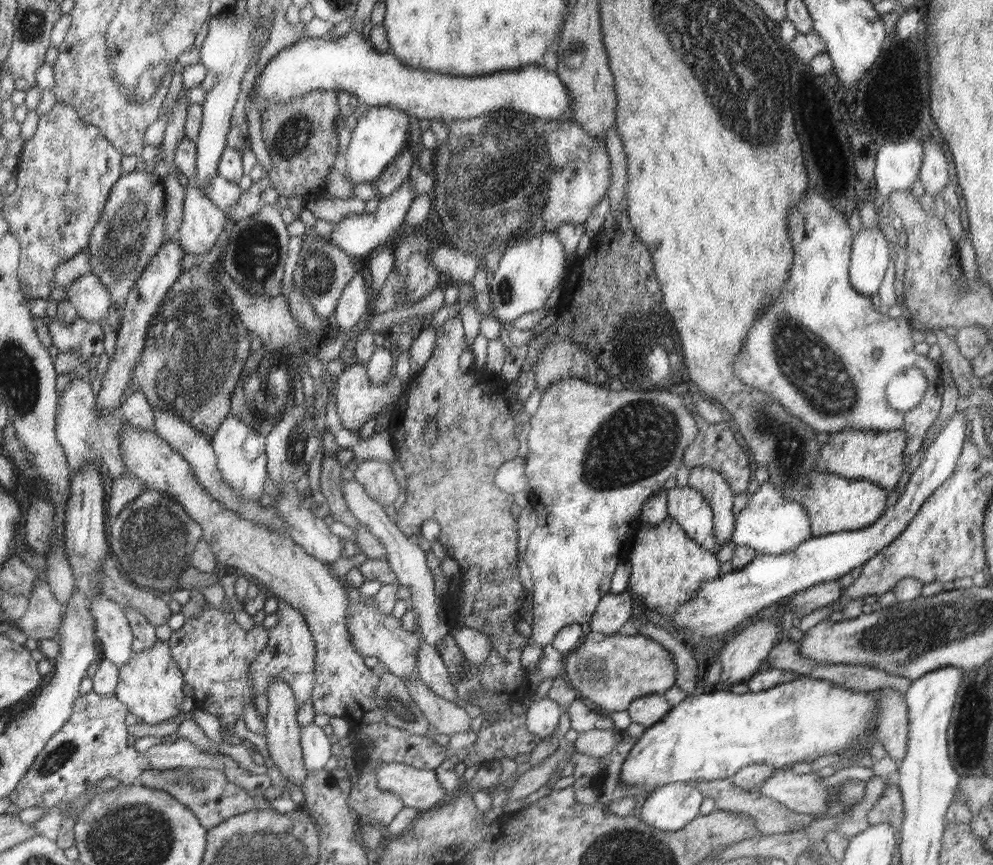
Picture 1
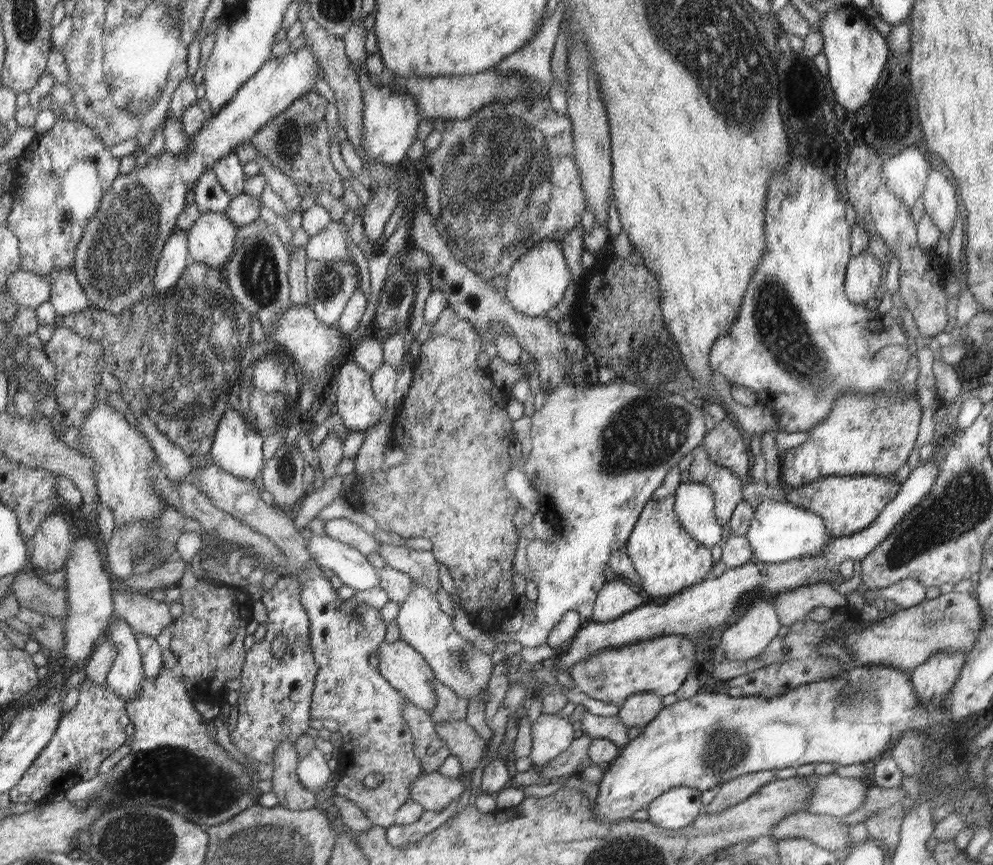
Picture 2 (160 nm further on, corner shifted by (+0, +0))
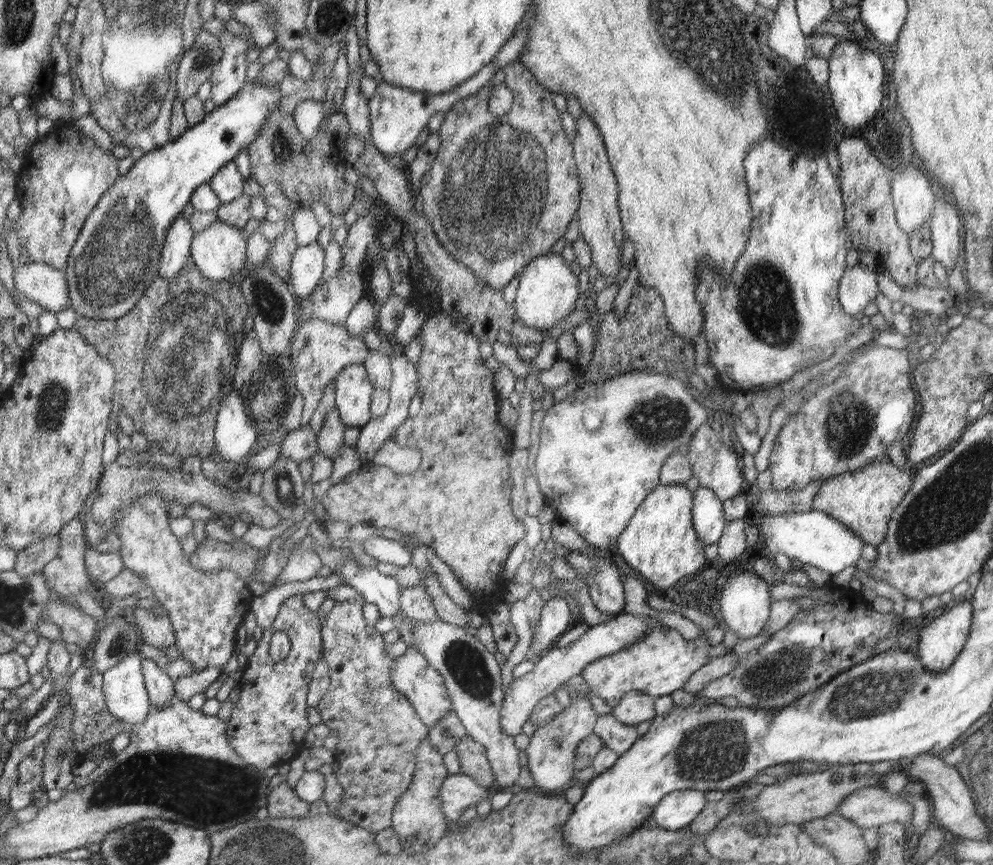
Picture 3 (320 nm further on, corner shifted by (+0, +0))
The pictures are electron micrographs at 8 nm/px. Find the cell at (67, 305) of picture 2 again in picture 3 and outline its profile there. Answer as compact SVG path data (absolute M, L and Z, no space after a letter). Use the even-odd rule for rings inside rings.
M40 262L20 263L15 268L15 287L21 296L55 313L68 308L66 269L58 271Z

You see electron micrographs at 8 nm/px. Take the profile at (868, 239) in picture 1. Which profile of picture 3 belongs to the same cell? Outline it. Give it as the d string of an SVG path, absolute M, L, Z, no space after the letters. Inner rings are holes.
M857 264L845 271L840 283L840 303L846 314L856 316L870 300L881 292L877 285L877 272Z

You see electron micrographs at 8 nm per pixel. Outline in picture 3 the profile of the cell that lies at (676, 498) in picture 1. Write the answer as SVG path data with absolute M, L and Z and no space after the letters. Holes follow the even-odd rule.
M698 487L695 494L693 521L699 538L706 544L717 544L725 530L726 520L722 508L723 500L705 487Z

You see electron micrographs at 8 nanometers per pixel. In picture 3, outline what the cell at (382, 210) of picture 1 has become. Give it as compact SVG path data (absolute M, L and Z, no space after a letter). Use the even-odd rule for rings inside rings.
M318 243L299 246L292 256L290 266L290 283L292 293L297 298L305 299L316 289L324 273L324 251Z

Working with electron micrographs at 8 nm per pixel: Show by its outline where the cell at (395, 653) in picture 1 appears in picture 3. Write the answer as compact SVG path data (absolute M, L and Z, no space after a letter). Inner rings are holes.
M408 647L404 654L395 658L395 662L390 668L390 678L397 690L405 695L405 698L416 708L417 714L425 726L430 728L438 725L453 710L449 690L445 686L445 679L434 670L433 665L416 648Z

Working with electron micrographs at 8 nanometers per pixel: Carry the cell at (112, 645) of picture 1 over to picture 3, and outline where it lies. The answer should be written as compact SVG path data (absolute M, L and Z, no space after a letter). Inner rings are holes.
M138 650L106 670L104 690L110 714L130 728L144 725L152 700L145 688L144 658Z

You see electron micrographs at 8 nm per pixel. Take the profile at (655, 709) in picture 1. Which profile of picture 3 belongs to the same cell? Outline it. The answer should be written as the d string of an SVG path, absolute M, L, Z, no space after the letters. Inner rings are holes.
M637 691L626 692L611 714L618 722L636 727L646 720L654 720L656 716L654 700L654 697Z

